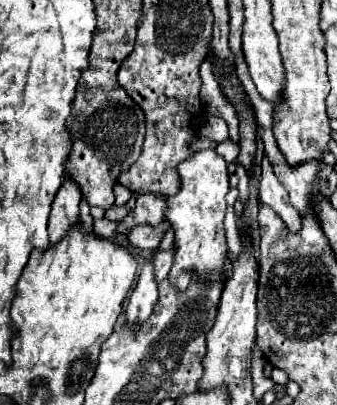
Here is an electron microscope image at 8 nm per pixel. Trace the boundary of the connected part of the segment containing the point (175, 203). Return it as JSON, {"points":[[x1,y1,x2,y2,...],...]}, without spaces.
{"points":[[214,149,196,151,192,157,184,159,178,165,180,175,180,191,166,201,166,219,172,223,176,231,174,249,176,259,168,279,178,287,186,289,190,283,190,269,194,267,204,281,216,281,220,275,222,259,228,251,226,235,224,235,224,215,226,215,226,193,230,191,228,185,228,171,226,161]]}

